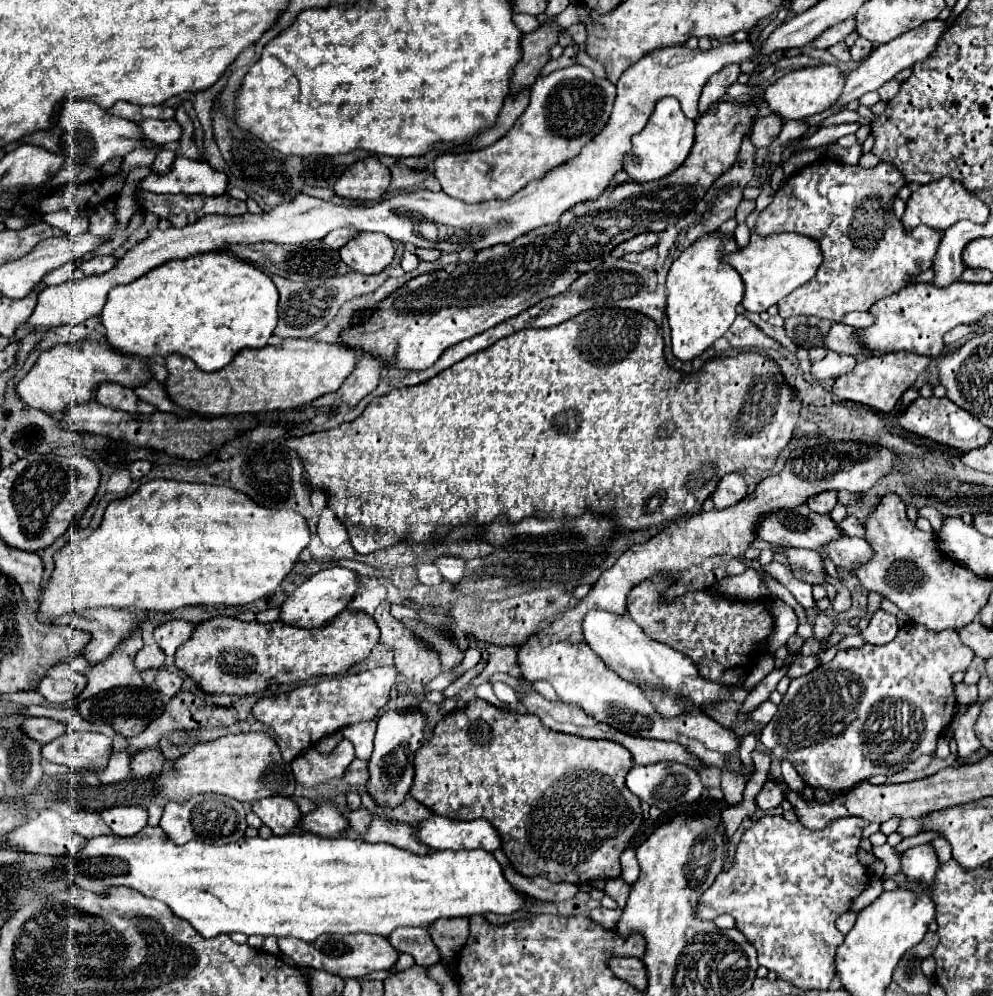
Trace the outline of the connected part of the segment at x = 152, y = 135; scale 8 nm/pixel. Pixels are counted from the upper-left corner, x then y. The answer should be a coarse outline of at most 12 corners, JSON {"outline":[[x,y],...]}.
{"outline":[[144,120],[144,138],[156,144],[176,142],[182,128],[176,120]]}

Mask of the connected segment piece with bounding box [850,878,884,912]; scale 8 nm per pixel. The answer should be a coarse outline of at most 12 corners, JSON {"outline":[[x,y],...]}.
{"outline":[[872,878],[866,890],[850,906],[850,912],[860,912],[882,894],[882,882]]}

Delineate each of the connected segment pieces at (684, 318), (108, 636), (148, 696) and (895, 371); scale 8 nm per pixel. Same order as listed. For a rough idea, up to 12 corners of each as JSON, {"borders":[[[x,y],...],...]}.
{"borders":[[[734,236],[698,238],[672,264],[672,352],[692,360],[732,326],[744,296],[722,258]],[[92,608],[58,618],[92,634],[82,656],[104,660],[142,620],[128,610]],[[124,686],[80,702],[88,722],[130,738],[164,712],[160,692]],[[876,354],[837,378],[842,400],[890,412],[930,358]]]}

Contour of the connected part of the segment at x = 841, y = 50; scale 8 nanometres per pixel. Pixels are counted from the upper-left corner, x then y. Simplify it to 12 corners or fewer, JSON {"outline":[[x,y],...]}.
{"outline":[[844,42],[830,46],[830,54],[840,62],[850,62],[850,50]]}

